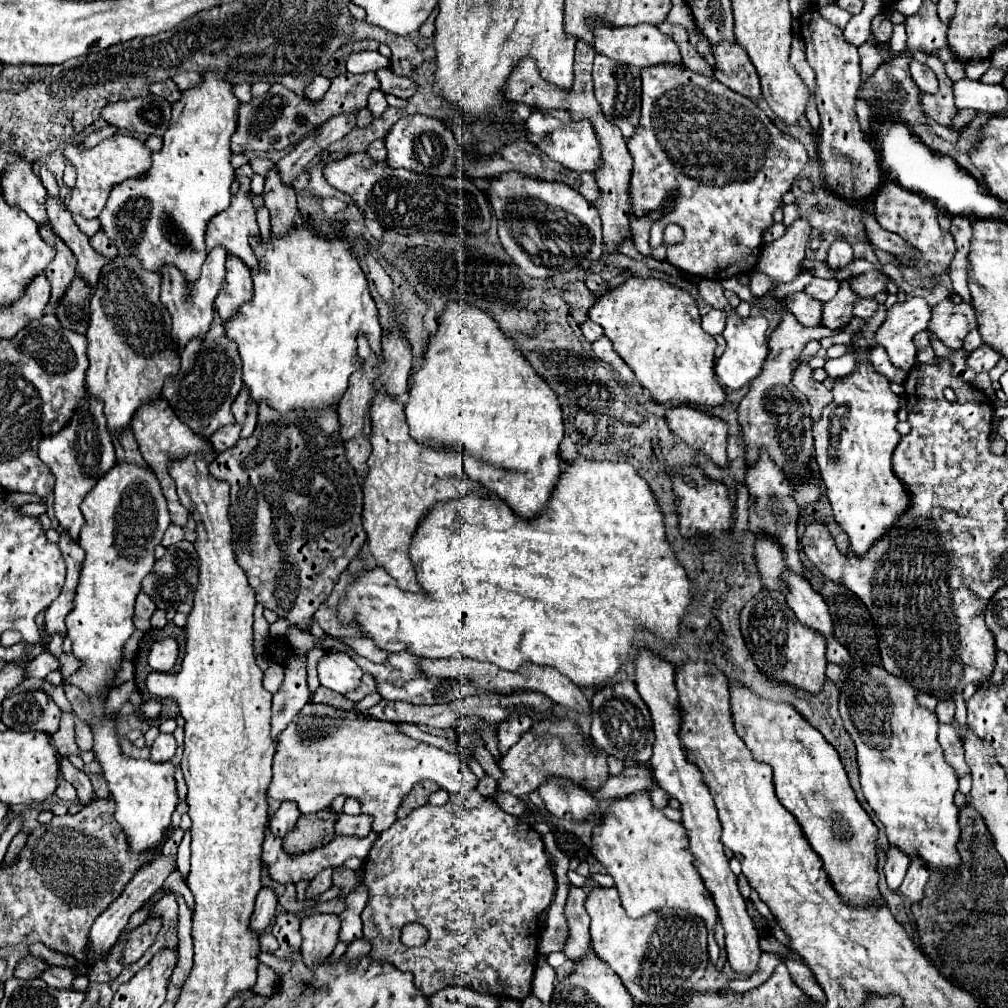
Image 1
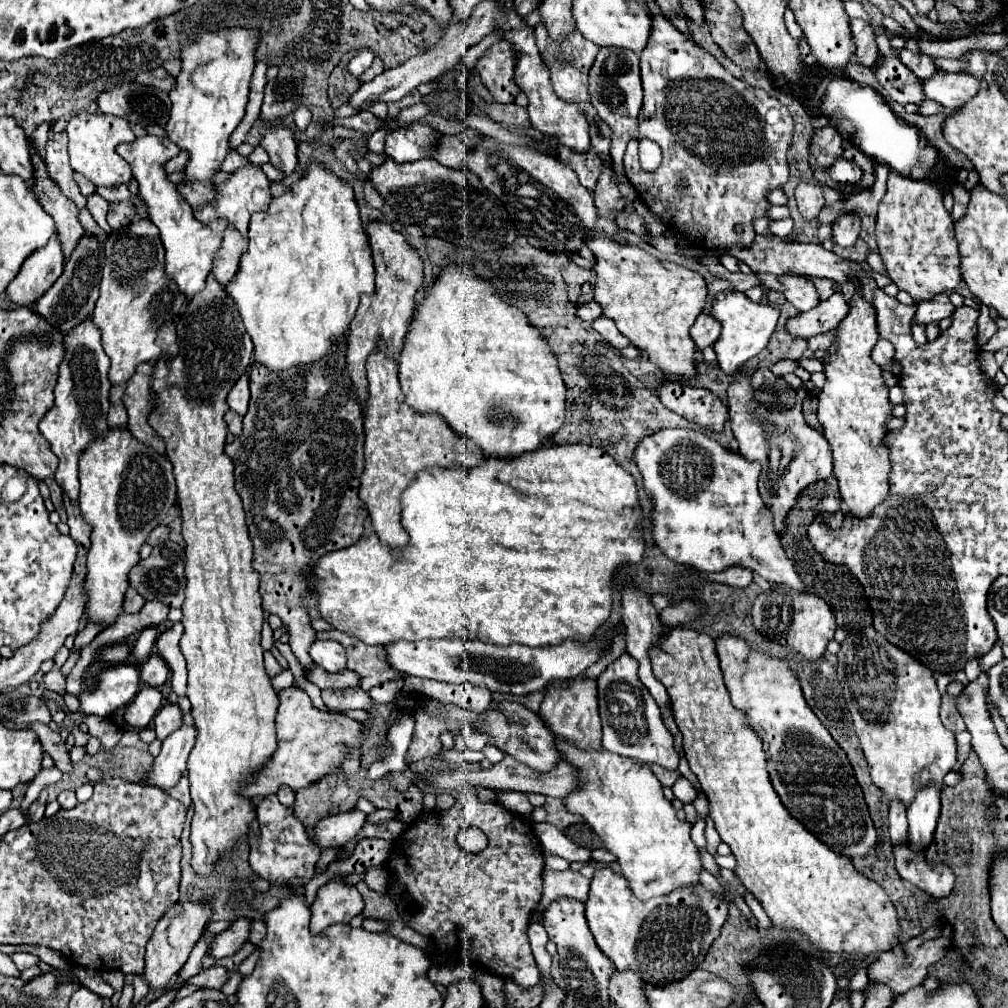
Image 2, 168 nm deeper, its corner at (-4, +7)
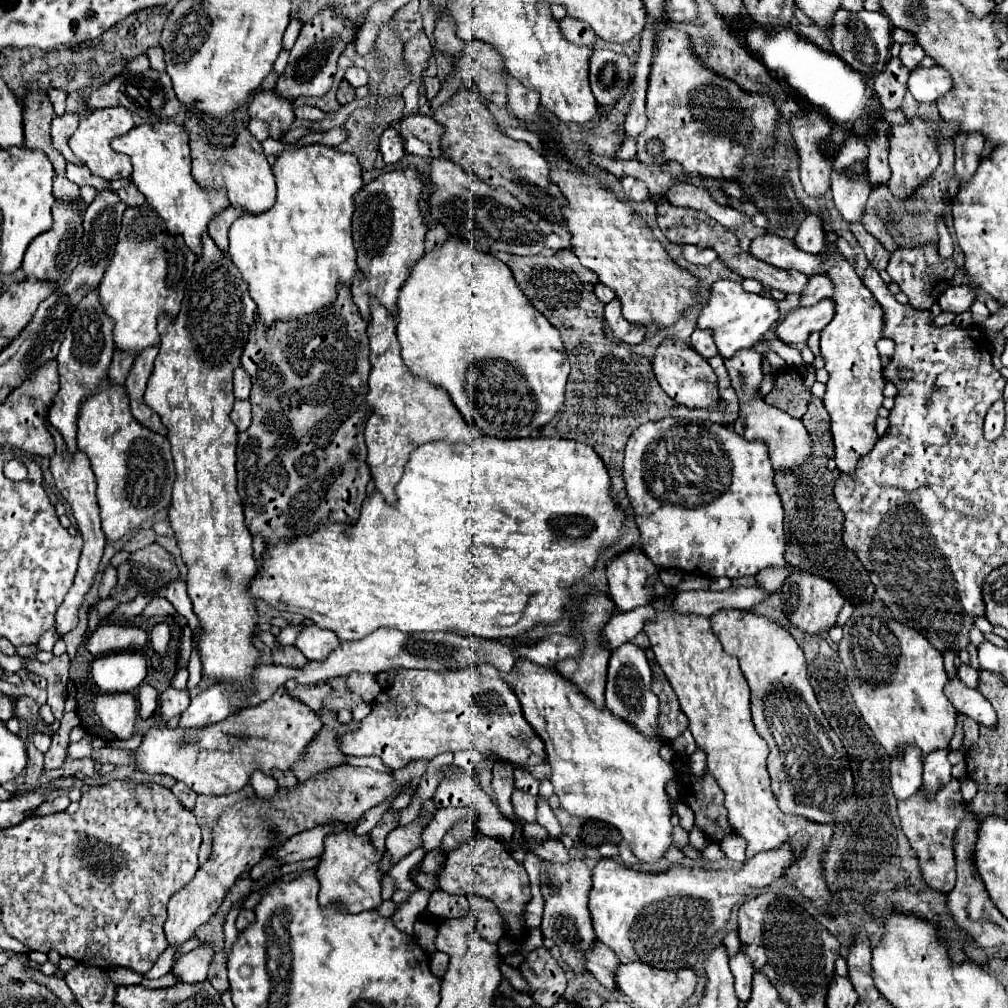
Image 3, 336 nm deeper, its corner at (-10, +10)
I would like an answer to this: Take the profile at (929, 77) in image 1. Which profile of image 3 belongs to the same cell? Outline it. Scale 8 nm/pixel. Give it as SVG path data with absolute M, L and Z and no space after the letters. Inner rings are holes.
M904 44L900 50L900 60L910 70L916 70L924 58L926 58L926 54L920 44Z

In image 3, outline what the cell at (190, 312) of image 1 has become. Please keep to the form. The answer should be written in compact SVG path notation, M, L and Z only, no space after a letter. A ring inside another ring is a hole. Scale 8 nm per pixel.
M172 122L160 124L142 124L134 126L128 134L118 136L112 140L112 148L130 156L134 172L132 182L144 194L146 202L164 218L166 228L172 236L182 236L188 250L196 258L202 256L202 236L208 232L208 222L216 218L216 214L224 212L230 202L224 198L224 190L212 190L210 194L204 192L190 174L190 146L188 146L188 132Z

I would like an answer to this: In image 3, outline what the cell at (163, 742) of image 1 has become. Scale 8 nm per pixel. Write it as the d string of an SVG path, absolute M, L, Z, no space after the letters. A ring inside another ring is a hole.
M168 688L160 696L160 716L166 722L172 720L172 718L176 718L176 716L180 716L188 706L190 706L190 694L186 690Z

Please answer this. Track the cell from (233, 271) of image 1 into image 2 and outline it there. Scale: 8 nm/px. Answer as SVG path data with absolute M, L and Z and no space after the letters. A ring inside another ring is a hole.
M228 225L212 265L212 273L220 285L226 285L226 281L230 281L230 277L234 277L234 273L238 271L238 257L246 251L246 245L248 237L240 235L234 225Z

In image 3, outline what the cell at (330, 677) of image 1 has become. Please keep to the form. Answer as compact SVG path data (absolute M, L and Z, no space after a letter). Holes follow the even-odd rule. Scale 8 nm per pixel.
M306 624L306 628L302 630L302 634L296 640L296 646L302 650L306 658L320 660L320 658L328 658L328 654L336 650L336 646L340 646L340 638L336 638L332 630L324 630L314 624Z

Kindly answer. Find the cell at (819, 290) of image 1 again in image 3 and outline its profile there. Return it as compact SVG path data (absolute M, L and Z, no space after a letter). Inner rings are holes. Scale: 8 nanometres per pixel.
M824 274L812 276L808 288L804 290L804 294L802 294L802 298L800 298L800 304L802 304L802 306L818 304L820 300L830 298L830 296L832 296L832 290L834 290L834 286L832 286L830 278L826 278Z

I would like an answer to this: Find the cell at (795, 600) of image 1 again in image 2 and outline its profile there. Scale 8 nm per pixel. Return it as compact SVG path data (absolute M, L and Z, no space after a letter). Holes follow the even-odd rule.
M668 427L654 435L644 437L634 449L634 461L642 475L642 487L652 499L652 539L656 547L666 553L668 559L678 565L692 565L698 571L726 571L730 567L744 567L756 571L766 581L794 587L794 591L806 591L802 579L786 557L780 537L772 523L772 513L758 493L760 465L742 459L738 453L722 447L710 435L696 429Z

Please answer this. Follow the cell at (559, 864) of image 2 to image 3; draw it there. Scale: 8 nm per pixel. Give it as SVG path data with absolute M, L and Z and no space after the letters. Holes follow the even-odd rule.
M538 796L537 800L536 821L540 826L544 826L544 828L548 830L548 834L550 834L552 840L560 840L560 832L562 832L562 830L560 830L560 824L558 824L558 820L554 818L548 800L540 796Z

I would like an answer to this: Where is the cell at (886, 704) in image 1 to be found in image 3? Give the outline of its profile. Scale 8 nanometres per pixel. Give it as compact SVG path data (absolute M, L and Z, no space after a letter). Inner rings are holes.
M874 598L870 604L854 608L854 614L844 624L844 638L838 644L838 654L848 670L848 686L854 702L888 756L900 756L908 746L920 748L922 758L926 758L932 750L950 752L950 740L956 728L956 708L944 694L948 676L942 664L942 654L938 650L932 650L930 642L924 640L920 632L896 622L890 610L884 610L882 602Z

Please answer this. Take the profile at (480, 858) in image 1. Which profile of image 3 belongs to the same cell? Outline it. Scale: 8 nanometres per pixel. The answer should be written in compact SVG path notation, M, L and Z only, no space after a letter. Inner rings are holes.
M476 832L472 840L446 852L444 866L438 874L438 888L448 894L478 894L496 904L498 914L506 924L506 934L512 940L524 940L524 908L530 900L530 882L524 866L514 860L512 852L496 838Z

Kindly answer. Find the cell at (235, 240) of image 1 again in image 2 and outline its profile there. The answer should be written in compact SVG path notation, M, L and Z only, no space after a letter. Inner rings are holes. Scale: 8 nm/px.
M248 163L240 169L236 169L228 181L220 183L220 185L214 185L218 197L208 203L208 205L202 205L198 211L194 211L196 219L202 219L202 223L210 223L218 217L224 217L228 223L236 225L236 229L246 235L248 233L248 221L250 221L250 215L256 213L256 211L262 211L268 207L270 199L272 199L272 193L270 193L270 181L268 177L264 175L262 167L260 165L254 165L254 163Z

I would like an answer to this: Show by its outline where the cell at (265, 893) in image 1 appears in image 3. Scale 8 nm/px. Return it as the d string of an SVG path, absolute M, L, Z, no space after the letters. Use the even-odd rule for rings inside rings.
M198 946L188 954L180 954L172 972L180 976L182 982L204 982L208 978L210 962L212 962L212 946Z

